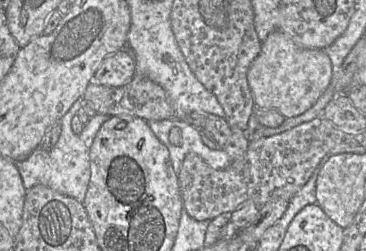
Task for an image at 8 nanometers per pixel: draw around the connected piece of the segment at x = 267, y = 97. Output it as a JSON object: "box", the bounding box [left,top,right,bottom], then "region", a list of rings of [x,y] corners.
{"box":[247,30,332,118],"region":[[[280,30],[268,35],[247,72],[256,108],[274,109],[285,118],[299,116],[313,107],[331,78],[332,63],[324,50],[299,46]]]}

